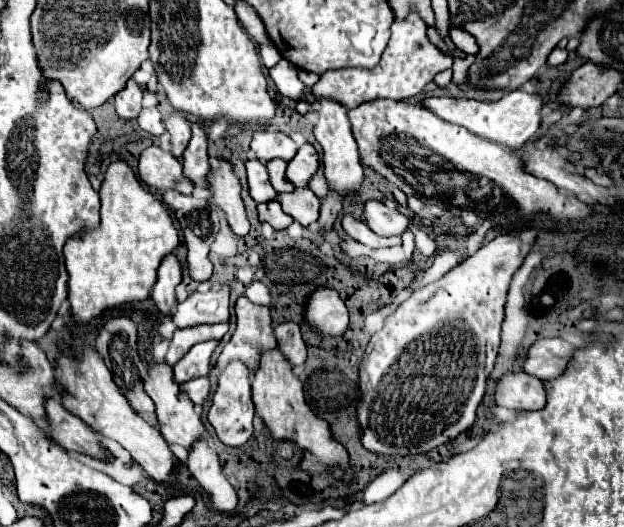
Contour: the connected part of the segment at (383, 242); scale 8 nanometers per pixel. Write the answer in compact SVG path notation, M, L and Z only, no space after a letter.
M350 213L342 217L342 227L344 227L344 231L346 231L352 239L356 239L356 241L368 245L370 249L400 245L400 237L380 237L380 235L374 235L374 231L372 231L366 223L354 219Z

